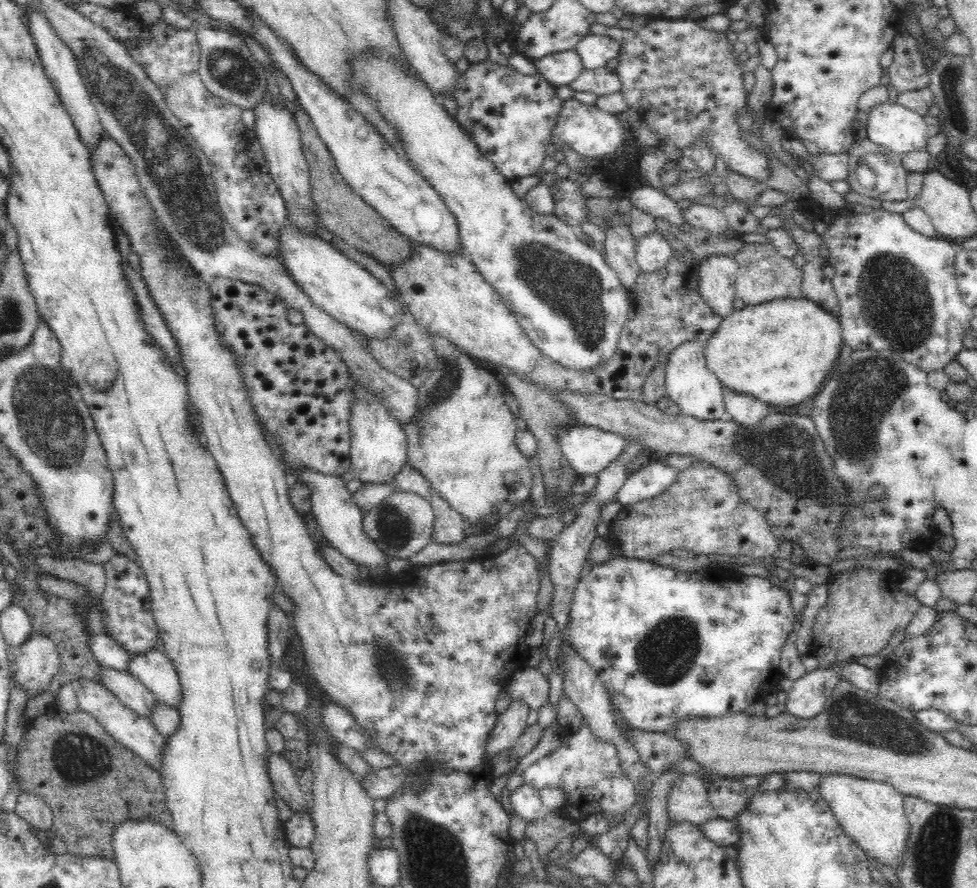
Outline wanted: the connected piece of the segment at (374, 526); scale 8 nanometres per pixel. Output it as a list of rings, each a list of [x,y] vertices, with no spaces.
[[[394,490],[382,505],[363,513],[363,527],[384,554],[393,558],[408,559],[420,552],[430,541],[433,530],[434,513],[430,503],[418,494]]]

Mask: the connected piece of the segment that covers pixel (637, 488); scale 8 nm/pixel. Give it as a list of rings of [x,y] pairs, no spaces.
[[[659,461],[635,470],[617,492],[615,504],[625,508],[640,501],[653,499],[672,486],[679,472],[677,468]]]

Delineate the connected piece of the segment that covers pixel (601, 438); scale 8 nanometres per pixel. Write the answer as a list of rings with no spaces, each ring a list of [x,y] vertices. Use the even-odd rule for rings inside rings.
[[[576,424],[556,434],[560,453],[578,475],[598,474],[624,450],[624,438],[594,426]]]

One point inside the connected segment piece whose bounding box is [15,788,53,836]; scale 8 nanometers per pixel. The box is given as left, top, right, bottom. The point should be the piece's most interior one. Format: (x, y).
(29, 807)

